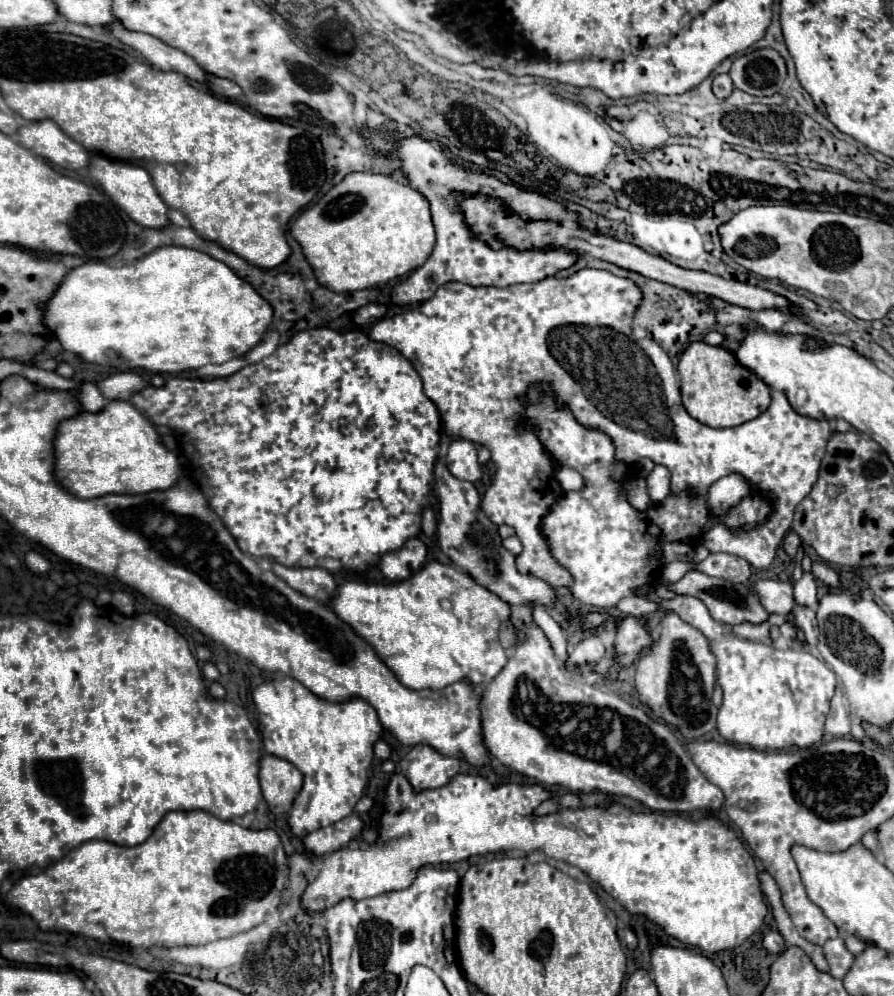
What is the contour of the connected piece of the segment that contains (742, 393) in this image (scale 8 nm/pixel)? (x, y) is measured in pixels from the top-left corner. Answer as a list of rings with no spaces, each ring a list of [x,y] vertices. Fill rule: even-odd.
[[[692,342],[678,362],[678,372],[682,378],[684,408],[692,418],[706,426],[740,426],[770,406],[770,388],[756,374],[744,368],[724,346]]]

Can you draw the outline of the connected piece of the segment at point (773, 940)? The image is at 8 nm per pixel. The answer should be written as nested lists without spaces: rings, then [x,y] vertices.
[[[776,930],[768,932],[768,934],[764,936],[764,948],[766,948],[768,952],[772,952],[772,954],[780,954],[780,952],[784,952],[786,944],[784,944],[784,938],[780,936],[780,932],[776,932]]]

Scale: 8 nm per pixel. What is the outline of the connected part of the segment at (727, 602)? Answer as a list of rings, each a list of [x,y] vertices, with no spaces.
[[[690,570],[686,572],[678,582],[666,582],[668,590],[672,590],[674,594],[686,594],[686,596],[694,596],[698,600],[702,600],[706,604],[706,608],[710,610],[710,616],[714,616],[714,620],[722,622],[722,624],[764,624],[768,620],[768,612],[766,608],[760,604],[760,598],[756,594],[750,592],[750,584],[736,584],[736,596],[734,596],[734,584],[724,580],[724,578],[712,578],[704,572],[698,570]]]

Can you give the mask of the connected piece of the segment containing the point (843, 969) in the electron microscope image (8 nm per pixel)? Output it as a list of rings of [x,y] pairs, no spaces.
[[[838,936],[838,938],[832,938],[824,944],[824,952],[826,952],[826,958],[830,962],[830,974],[838,980],[844,978],[844,974],[852,968],[852,962],[854,962],[854,954],[848,952],[844,940]]]

